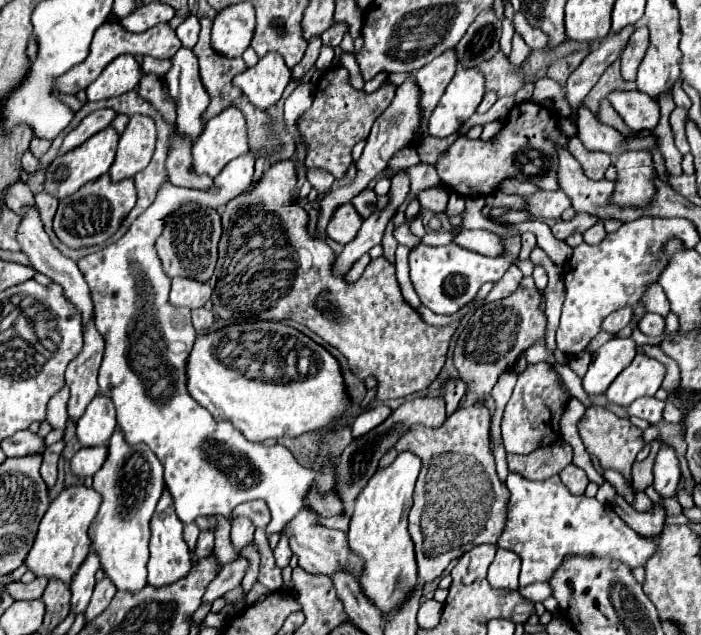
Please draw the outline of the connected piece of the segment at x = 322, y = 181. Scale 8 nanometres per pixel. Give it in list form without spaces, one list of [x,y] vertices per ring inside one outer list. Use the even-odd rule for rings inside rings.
[[[308,169],[306,179],[310,181],[310,185],[312,185],[318,193],[330,191],[330,189],[332,189],[332,183],[334,183],[334,175],[330,175],[328,171],[322,171],[322,169]]]

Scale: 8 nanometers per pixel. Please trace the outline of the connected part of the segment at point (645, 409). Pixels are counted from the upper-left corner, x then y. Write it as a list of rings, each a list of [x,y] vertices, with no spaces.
[[[640,397],[640,401],[634,401],[628,407],[628,413],[640,419],[646,419],[650,425],[656,425],[662,419],[664,413],[664,401],[656,399],[656,397]]]

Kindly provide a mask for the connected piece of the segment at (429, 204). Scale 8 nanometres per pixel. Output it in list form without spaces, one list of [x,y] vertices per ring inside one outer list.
[[[436,185],[436,187],[430,187],[430,189],[424,189],[418,193],[418,201],[424,209],[430,209],[430,211],[444,211],[446,203],[448,203],[448,197],[450,197],[450,191],[442,185]]]

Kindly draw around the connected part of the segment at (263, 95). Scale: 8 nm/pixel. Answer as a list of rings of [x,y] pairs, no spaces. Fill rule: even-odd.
[[[268,53],[254,67],[234,77],[234,85],[256,105],[258,109],[272,107],[284,93],[292,73],[284,65],[284,59],[278,53]]]

